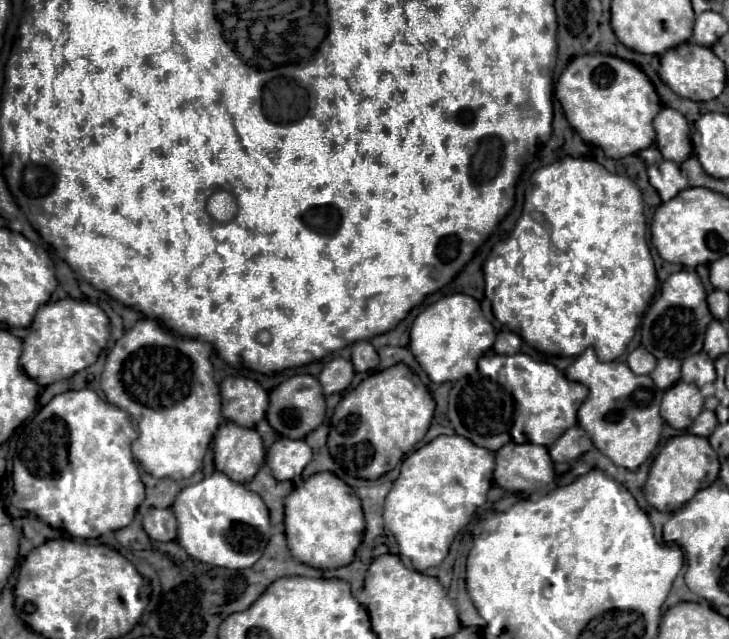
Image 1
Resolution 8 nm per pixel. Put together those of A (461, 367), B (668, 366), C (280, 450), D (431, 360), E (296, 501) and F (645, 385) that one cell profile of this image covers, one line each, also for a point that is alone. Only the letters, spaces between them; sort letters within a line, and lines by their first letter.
A D
B
C
E
F

